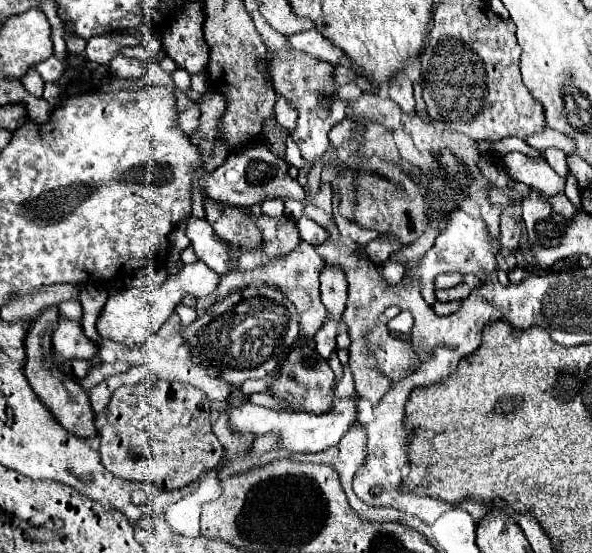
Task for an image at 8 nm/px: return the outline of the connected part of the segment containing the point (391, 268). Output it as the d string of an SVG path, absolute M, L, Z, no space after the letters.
M387 260L383 268L383 277L390 284L399 283L405 275L405 268L396 262Z

